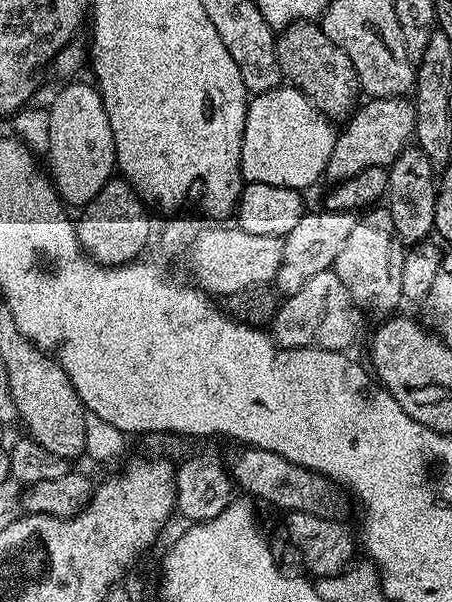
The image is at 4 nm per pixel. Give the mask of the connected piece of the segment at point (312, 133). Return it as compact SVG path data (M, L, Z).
M280 84L271 91L254 94L245 113L241 177L245 182L266 182L304 191L304 186L324 175L338 133L338 127L291 85Z

